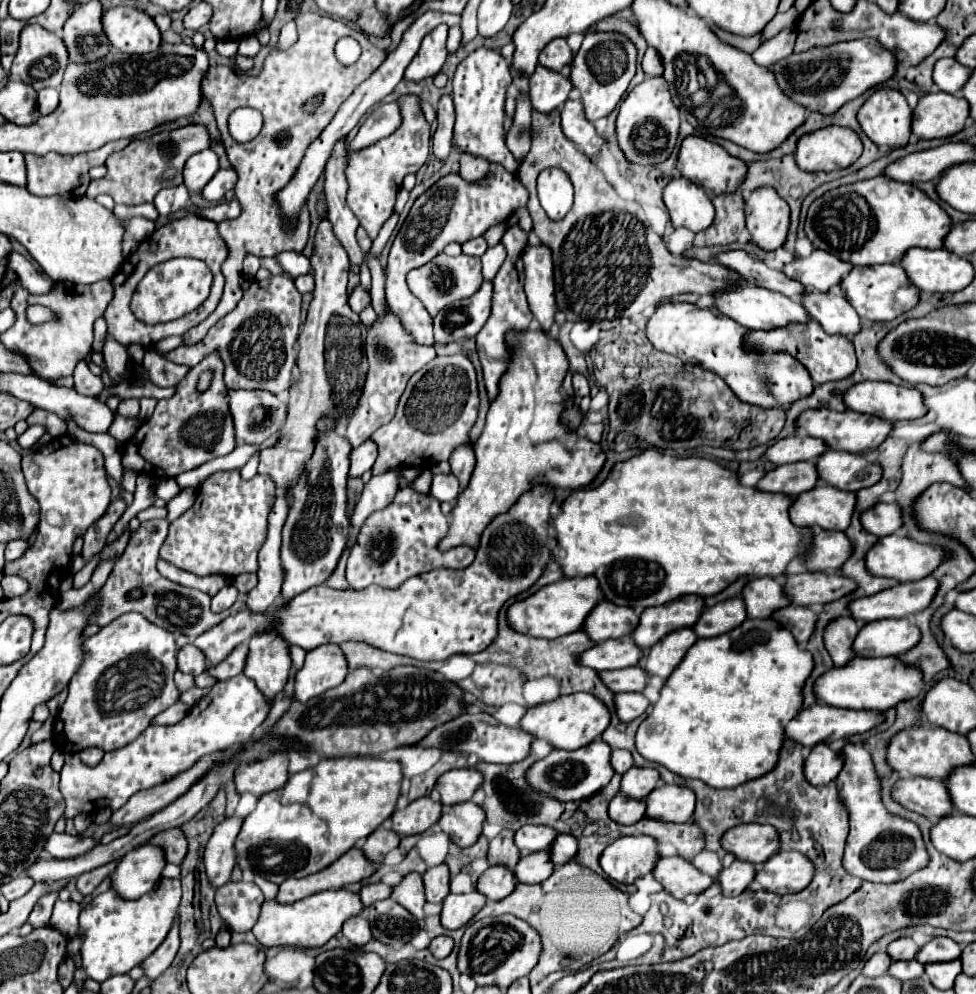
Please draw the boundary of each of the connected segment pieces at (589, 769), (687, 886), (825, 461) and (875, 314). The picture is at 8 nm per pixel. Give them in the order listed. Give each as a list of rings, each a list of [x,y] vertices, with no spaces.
[[[595,739],[593,743],[577,749],[577,751],[553,751],[545,759],[533,763],[533,767],[527,773],[529,785],[535,789],[559,799],[559,801],[577,801],[591,797],[599,789],[603,789],[611,777],[613,777],[613,767],[609,763],[611,757],[611,747],[603,739]]]
[[[663,857],[655,865],[653,877],[669,891],[675,899],[685,899],[687,895],[699,895],[711,887],[713,877],[701,873],[693,863],[683,857]]]
[[[827,451],[817,459],[819,475],[825,483],[843,491],[859,491],[869,485],[875,485],[883,469],[881,465],[867,461],[863,455],[847,451]]]
[[[873,265],[873,267],[853,267],[853,271],[841,281],[847,301],[855,311],[869,321],[893,321],[895,317],[911,311],[919,303],[919,289],[907,281],[901,265]]]

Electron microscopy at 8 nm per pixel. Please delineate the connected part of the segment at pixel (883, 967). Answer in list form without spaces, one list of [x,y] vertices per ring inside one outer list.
[[[875,953],[863,967],[863,975],[865,977],[881,977],[887,973],[891,965],[891,957],[887,953]]]

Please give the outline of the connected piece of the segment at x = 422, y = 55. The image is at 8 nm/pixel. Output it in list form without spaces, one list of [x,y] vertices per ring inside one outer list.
[[[441,23],[429,35],[425,35],[419,53],[413,57],[413,61],[409,63],[409,69],[405,71],[407,81],[421,81],[427,77],[435,77],[441,71],[441,67],[449,55],[447,47],[445,47],[447,29],[449,27],[445,23]]]

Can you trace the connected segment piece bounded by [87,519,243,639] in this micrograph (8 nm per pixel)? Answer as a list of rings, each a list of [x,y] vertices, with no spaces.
[[[151,519],[151,521],[141,521],[139,529],[131,533],[129,543],[127,543],[123,555],[113,565],[113,571],[111,571],[107,583],[89,599],[89,605],[95,605],[95,611],[87,619],[91,625],[103,627],[123,613],[137,611],[153,625],[159,625],[175,635],[181,633],[181,635],[195,639],[203,631],[217,625],[227,615],[243,609],[243,599],[239,599],[229,611],[223,611],[217,615],[209,609],[209,595],[207,593],[173,583],[157,571],[155,557],[159,555],[159,547],[167,537],[167,529],[169,529],[167,519]]]

